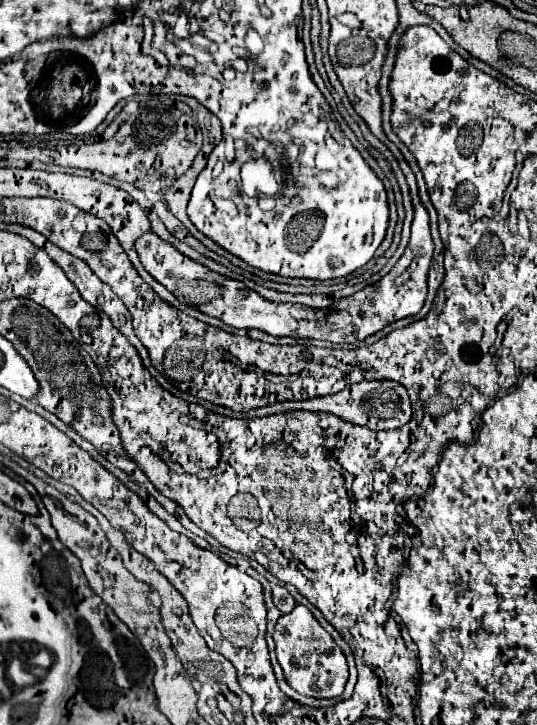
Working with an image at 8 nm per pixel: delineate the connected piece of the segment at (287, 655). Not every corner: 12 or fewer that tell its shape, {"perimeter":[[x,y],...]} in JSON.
{"perimeter":[[305,606],[277,620],[277,660],[295,692],[337,698],[341,648]]}

